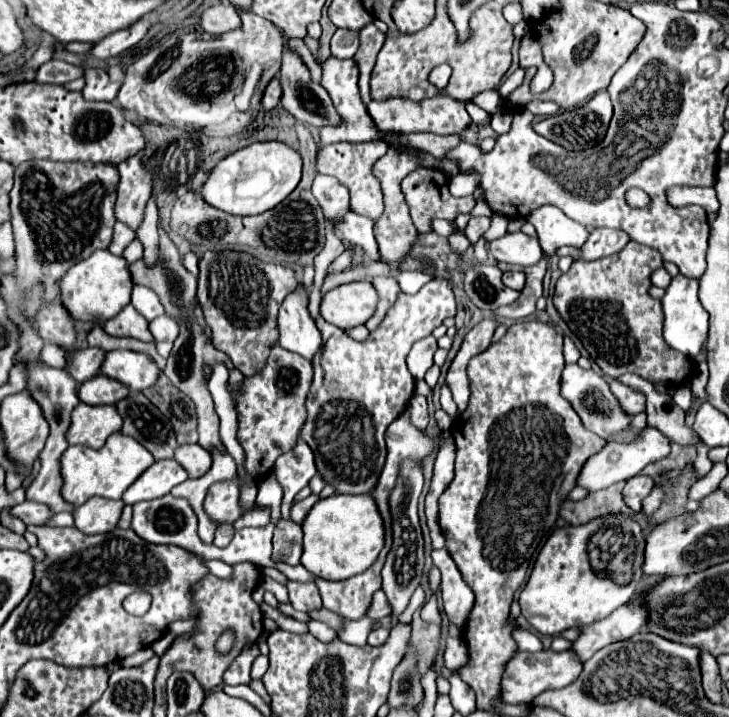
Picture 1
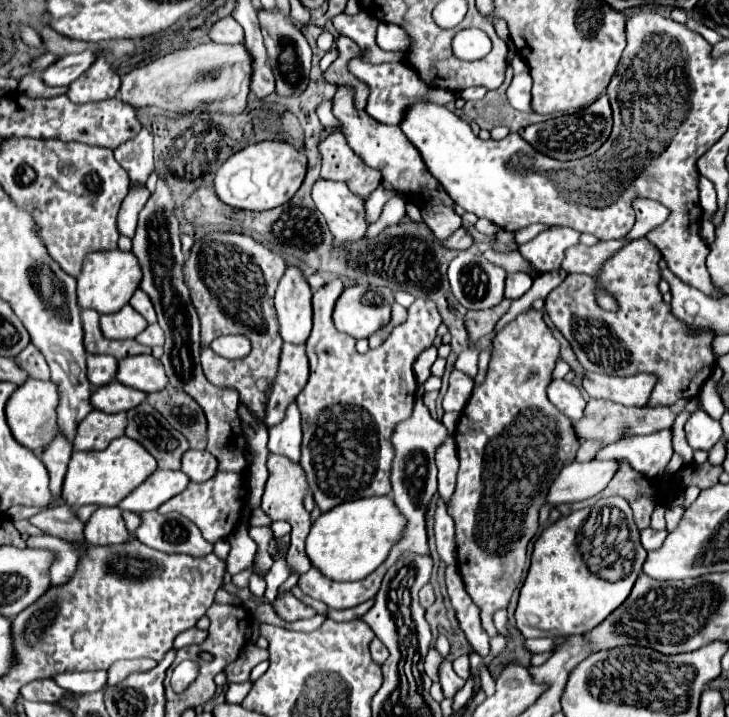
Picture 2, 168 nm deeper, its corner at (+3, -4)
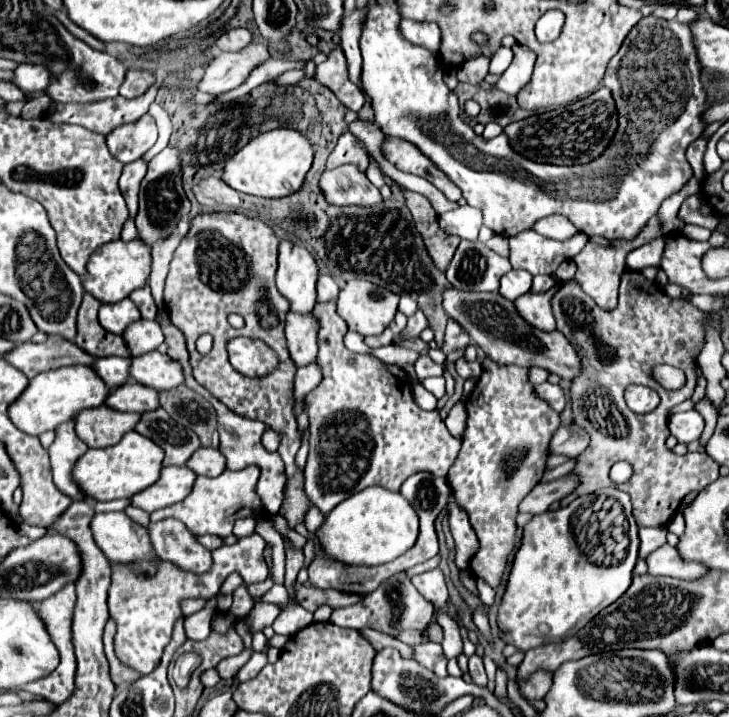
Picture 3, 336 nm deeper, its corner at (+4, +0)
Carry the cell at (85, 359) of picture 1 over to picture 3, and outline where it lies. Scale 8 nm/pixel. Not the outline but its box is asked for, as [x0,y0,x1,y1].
[94,358,130,390]

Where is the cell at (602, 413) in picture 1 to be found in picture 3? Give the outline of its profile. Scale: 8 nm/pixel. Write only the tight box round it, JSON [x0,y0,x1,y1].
[534,382,566,412]

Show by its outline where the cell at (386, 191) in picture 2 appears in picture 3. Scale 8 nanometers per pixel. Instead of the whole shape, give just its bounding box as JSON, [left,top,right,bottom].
[366,158,384,188]

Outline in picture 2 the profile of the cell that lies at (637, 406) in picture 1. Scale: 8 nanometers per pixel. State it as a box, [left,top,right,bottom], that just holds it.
[575,397,698,444]

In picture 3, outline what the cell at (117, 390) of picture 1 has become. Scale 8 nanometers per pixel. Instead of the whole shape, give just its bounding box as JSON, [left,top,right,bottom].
[106,382,160,412]

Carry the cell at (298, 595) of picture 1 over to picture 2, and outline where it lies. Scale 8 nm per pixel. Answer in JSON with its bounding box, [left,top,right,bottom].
[261,454,311,574]

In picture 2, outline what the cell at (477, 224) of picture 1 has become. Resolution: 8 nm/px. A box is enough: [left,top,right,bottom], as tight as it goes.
[441,226,475,250]

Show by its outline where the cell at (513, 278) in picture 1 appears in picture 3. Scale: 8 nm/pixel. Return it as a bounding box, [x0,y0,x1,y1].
[500,270,532,300]

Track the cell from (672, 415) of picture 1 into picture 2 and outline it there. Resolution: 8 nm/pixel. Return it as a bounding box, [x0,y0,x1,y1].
[583,372,657,408]

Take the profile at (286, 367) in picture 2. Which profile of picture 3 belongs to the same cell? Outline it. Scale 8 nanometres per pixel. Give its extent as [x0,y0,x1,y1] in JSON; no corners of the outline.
[286,314,318,366]

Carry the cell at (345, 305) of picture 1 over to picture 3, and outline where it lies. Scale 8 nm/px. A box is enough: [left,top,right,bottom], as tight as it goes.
[338,280,398,336]

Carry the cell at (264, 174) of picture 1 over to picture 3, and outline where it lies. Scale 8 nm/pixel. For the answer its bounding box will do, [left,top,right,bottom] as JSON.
[222,128,314,198]

